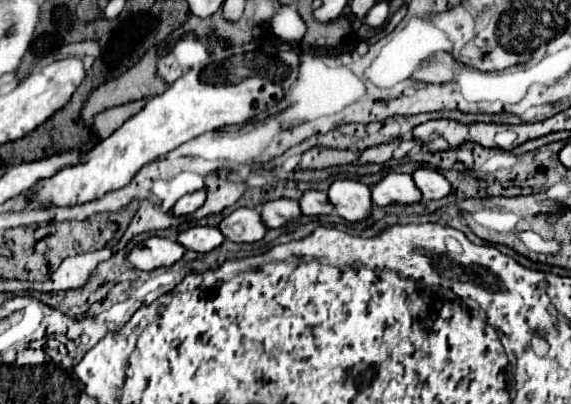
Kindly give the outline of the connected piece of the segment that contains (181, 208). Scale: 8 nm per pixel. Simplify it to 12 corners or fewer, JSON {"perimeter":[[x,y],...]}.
{"perimeter":[[207,187],[183,195],[173,215],[197,211],[207,199]]}

